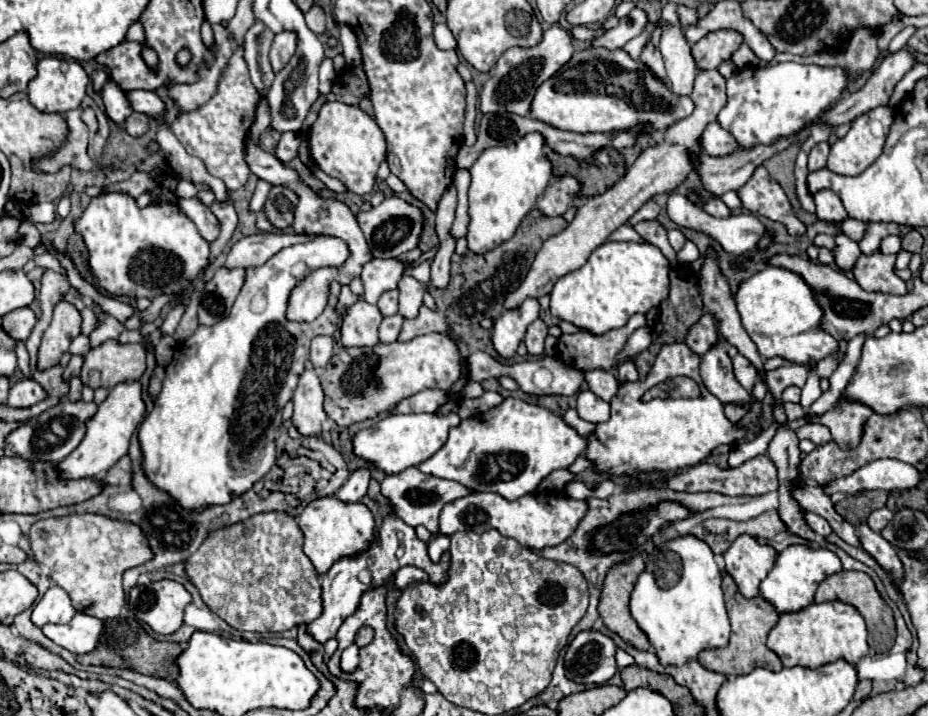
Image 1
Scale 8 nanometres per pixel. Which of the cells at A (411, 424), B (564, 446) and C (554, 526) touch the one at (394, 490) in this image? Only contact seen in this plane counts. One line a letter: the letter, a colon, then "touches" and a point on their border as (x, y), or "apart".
A: touches (402, 470)
B: touches (444, 478)
C: touches (445, 504)

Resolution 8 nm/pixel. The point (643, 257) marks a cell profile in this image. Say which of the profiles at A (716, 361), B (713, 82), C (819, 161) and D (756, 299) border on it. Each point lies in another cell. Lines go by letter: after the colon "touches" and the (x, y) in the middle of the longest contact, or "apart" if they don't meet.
A: apart
B: touches (579, 266)
C: apart
D: apart

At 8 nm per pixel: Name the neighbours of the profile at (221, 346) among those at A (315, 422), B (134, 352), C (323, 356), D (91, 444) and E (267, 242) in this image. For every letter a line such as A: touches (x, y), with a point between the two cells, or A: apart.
A: touches (297, 381)
B: apart
C: touches (310, 343)
D: touches (141, 422)
E: touches (280, 250)

